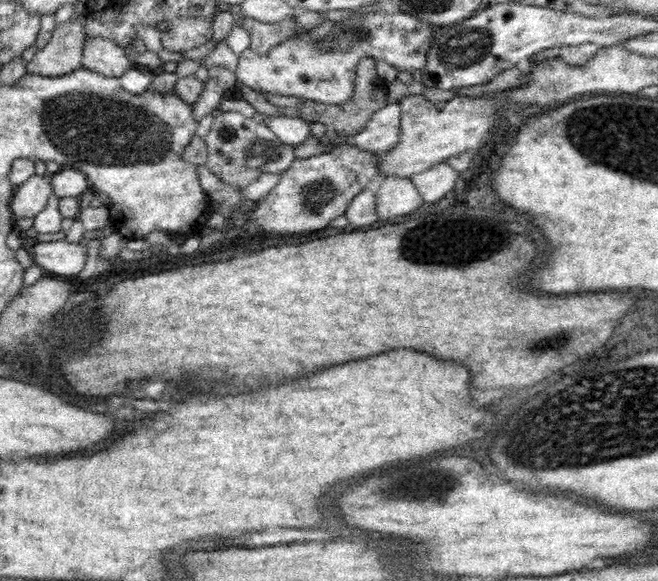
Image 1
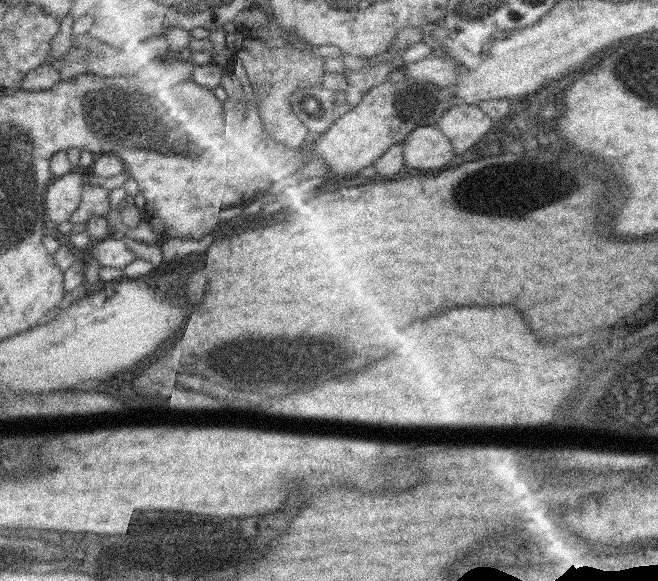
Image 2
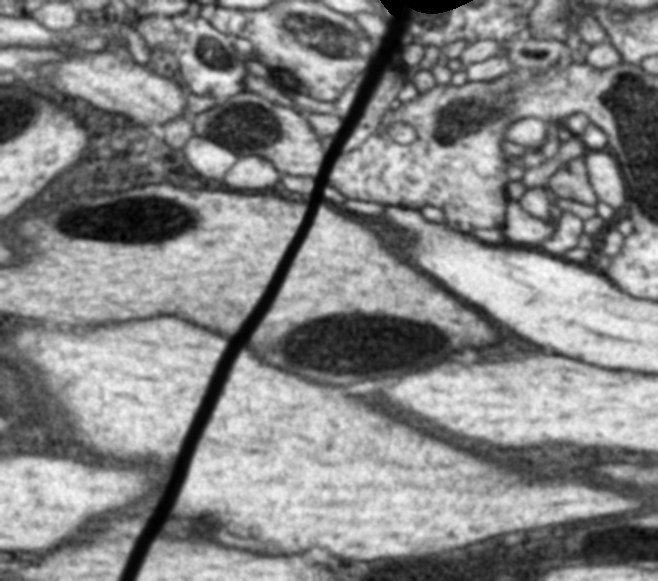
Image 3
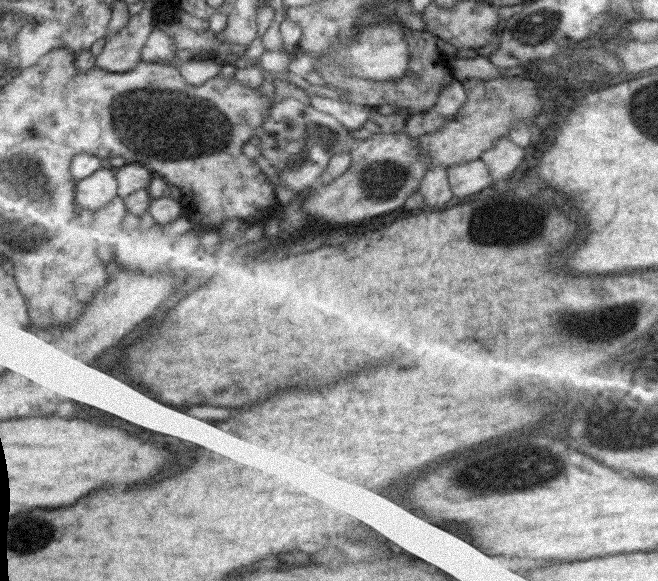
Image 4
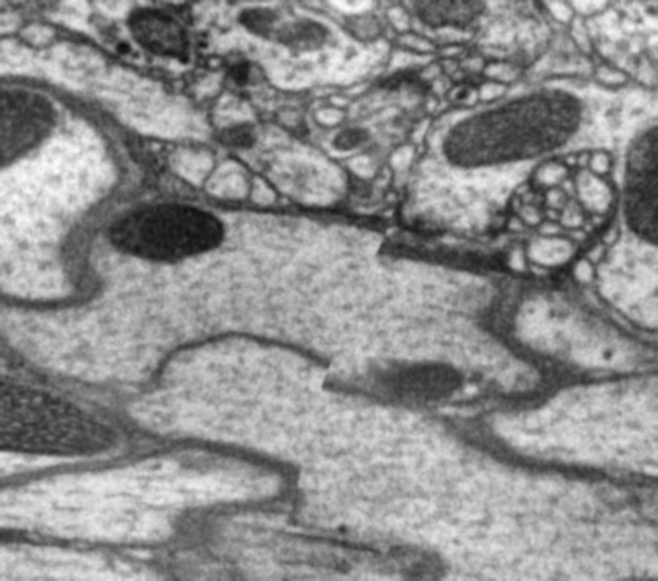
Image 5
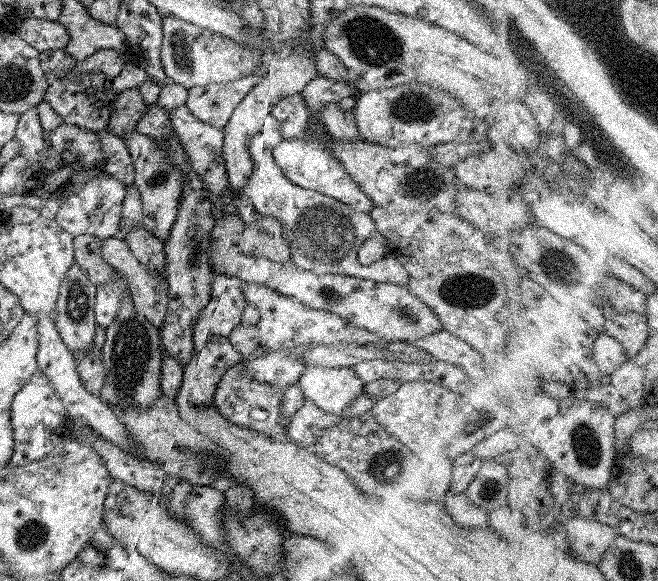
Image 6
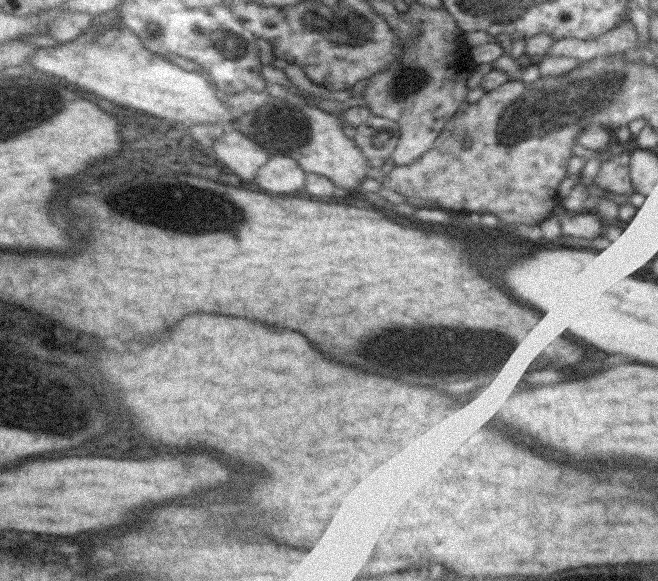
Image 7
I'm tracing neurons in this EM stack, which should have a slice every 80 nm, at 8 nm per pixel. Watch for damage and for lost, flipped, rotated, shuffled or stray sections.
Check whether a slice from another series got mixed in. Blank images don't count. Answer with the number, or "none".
6

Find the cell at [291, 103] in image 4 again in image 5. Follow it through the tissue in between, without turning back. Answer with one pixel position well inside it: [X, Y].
[387, 130]

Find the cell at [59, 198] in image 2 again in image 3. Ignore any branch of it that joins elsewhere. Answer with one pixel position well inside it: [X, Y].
[604, 179]

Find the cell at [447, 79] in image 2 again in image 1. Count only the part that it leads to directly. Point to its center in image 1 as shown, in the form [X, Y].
[381, 132]

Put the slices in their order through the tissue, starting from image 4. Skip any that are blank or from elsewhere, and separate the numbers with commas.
4, 1, 5, 2, 7, 3

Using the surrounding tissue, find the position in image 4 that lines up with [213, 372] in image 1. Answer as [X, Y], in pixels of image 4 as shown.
[307, 375]

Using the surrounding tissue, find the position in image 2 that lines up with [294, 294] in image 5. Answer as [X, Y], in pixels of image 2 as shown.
[377, 271]

